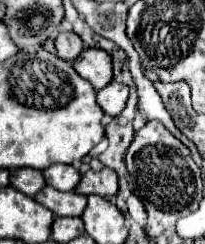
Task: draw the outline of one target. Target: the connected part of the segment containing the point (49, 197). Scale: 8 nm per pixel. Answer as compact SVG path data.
M43 187L43 189L35 195L35 201L41 203L41 205L45 205L49 211L53 211L55 216L79 217L85 209L87 197L77 195L77 193L73 193L73 191L61 193L61 191L53 189L53 187Z

